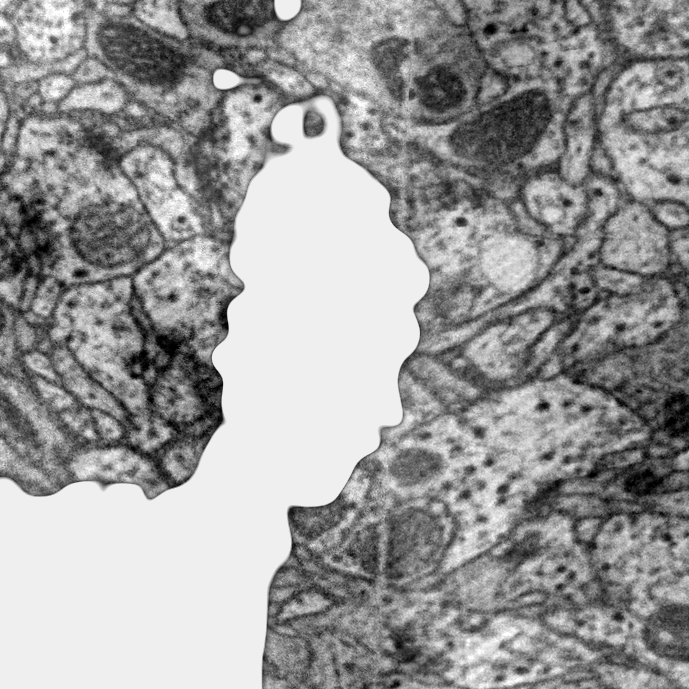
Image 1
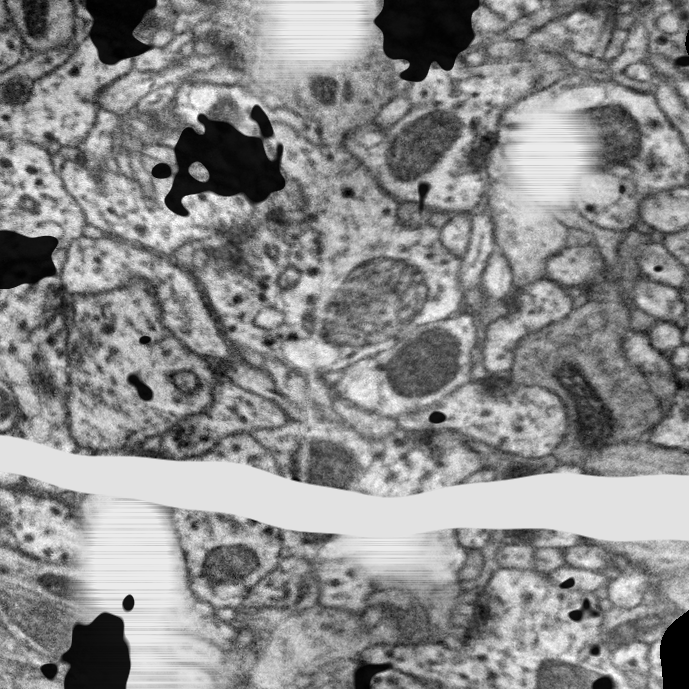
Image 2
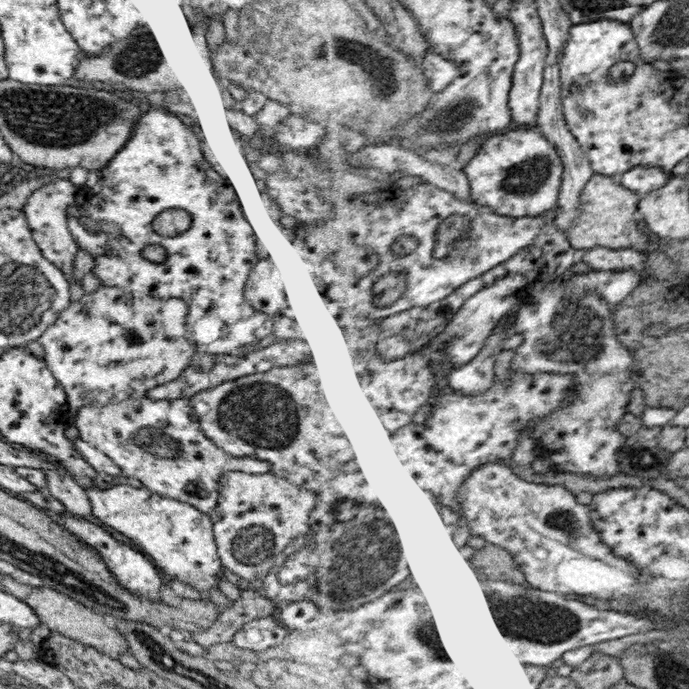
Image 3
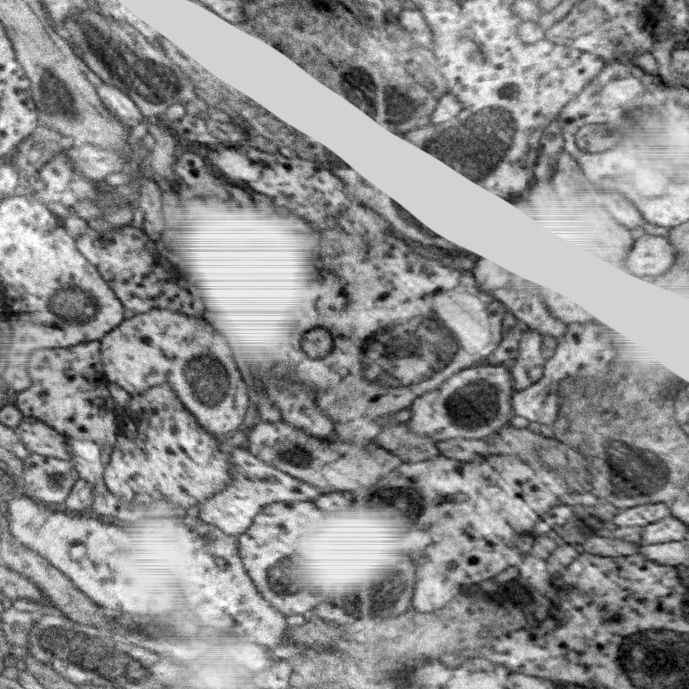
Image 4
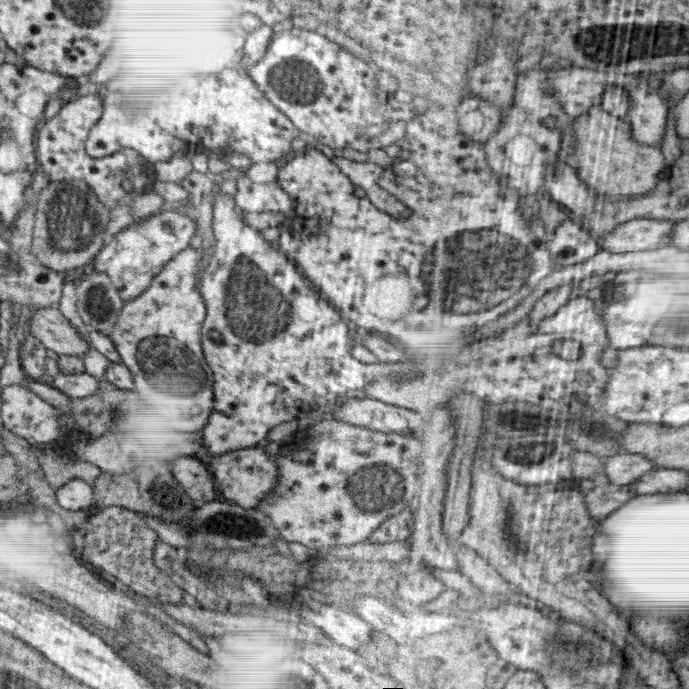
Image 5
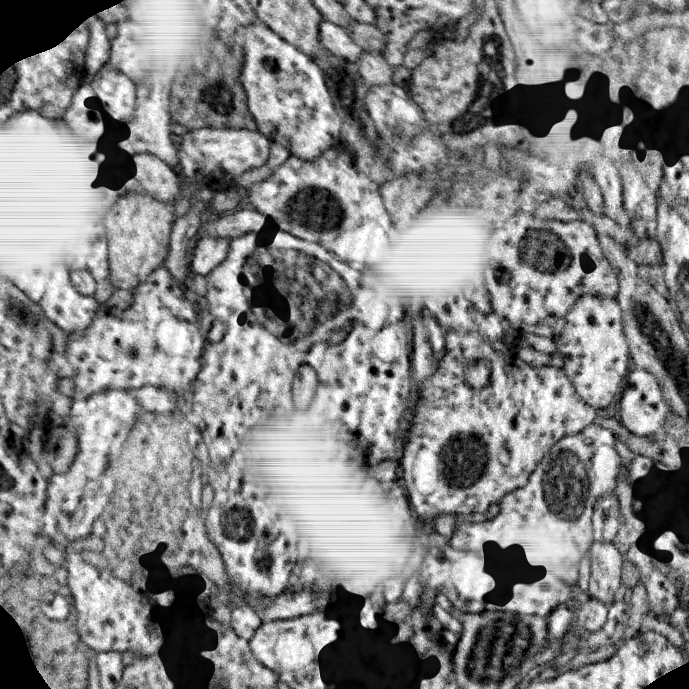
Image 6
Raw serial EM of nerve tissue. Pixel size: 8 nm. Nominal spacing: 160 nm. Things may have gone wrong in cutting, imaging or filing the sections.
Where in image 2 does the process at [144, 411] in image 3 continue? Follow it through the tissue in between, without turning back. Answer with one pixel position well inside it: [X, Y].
[234, 410]

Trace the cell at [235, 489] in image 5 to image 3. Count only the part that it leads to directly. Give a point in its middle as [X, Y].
[180, 541]

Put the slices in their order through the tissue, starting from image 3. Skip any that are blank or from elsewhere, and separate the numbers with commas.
3, 1, 4, 2, 6, 5

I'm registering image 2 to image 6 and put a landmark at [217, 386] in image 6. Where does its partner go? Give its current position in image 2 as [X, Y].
[343, 188]

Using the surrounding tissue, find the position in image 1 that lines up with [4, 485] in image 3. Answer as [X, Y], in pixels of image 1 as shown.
[71, 419]

